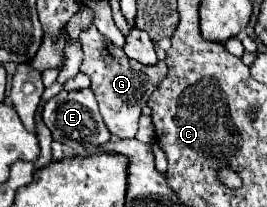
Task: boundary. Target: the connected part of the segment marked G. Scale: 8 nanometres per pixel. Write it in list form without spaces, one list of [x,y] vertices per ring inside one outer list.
[[[95,26],[83,30],[79,40],[83,46],[81,72],[91,78],[91,90],[97,96],[105,126],[117,138],[133,138],[137,132],[137,122],[141,118],[141,108],[149,102],[149,96],[165,78],[167,64],[157,62],[157,66],[141,66],[141,62],[133,62],[131,58],[125,58],[123,48],[115,46]]]

